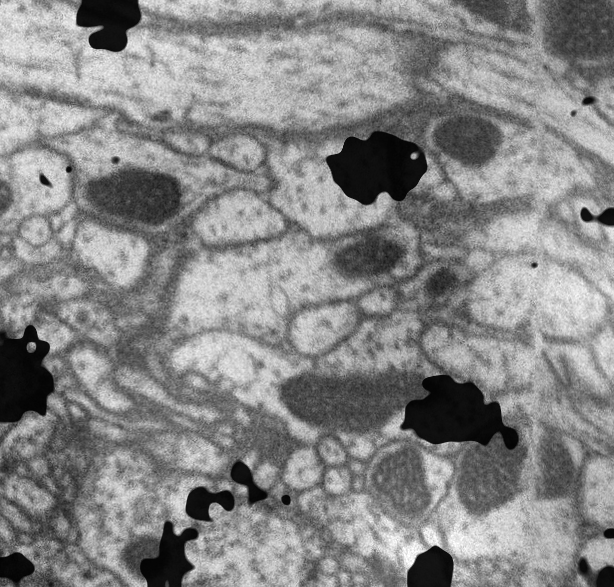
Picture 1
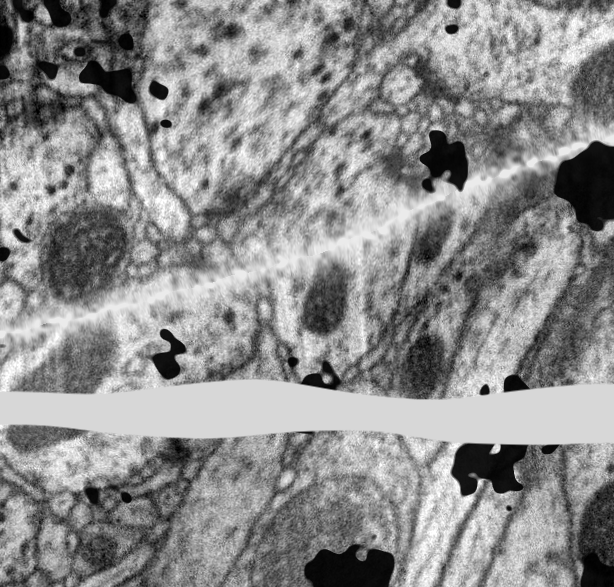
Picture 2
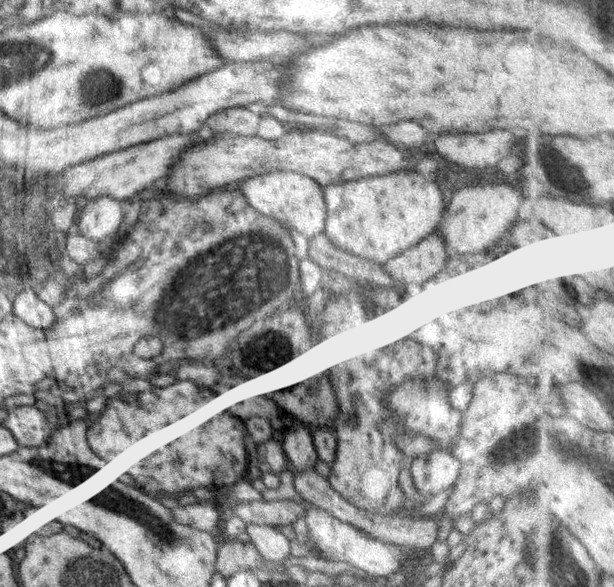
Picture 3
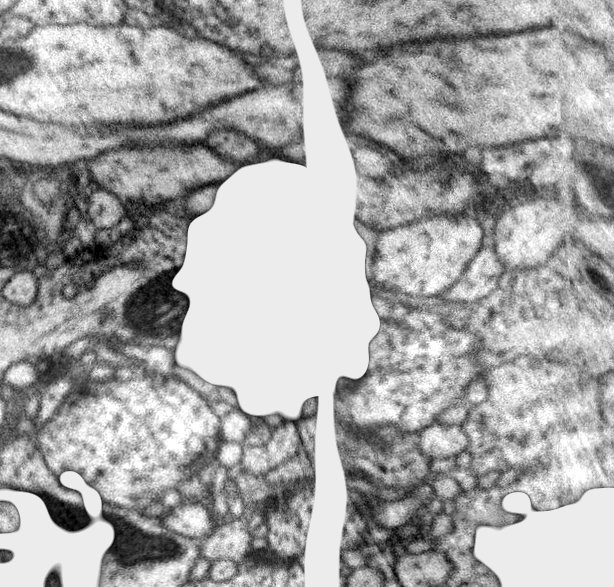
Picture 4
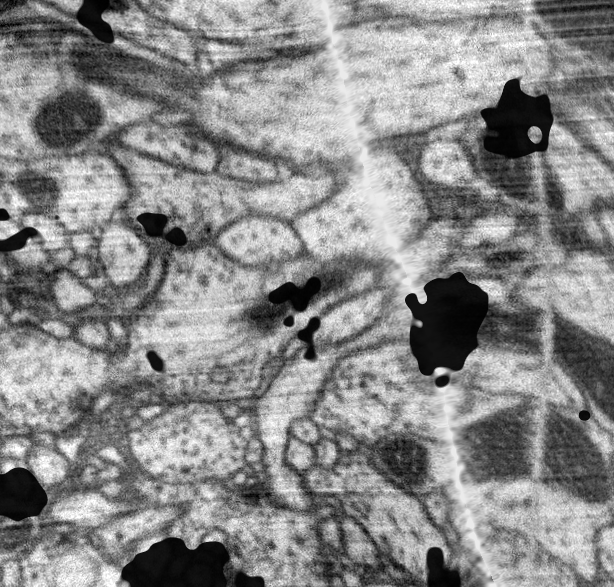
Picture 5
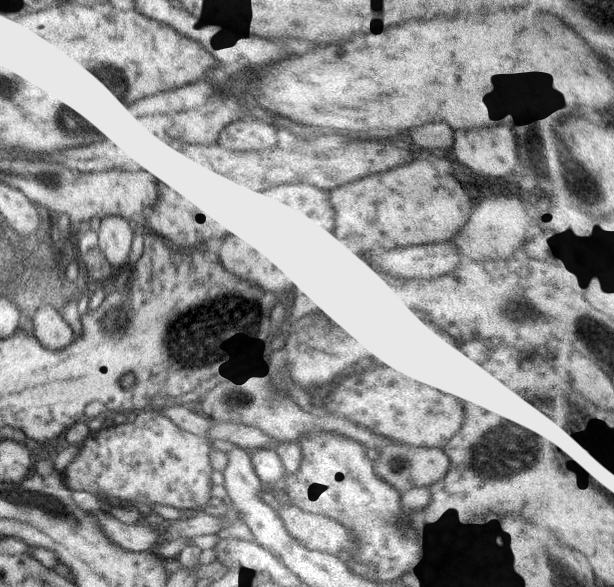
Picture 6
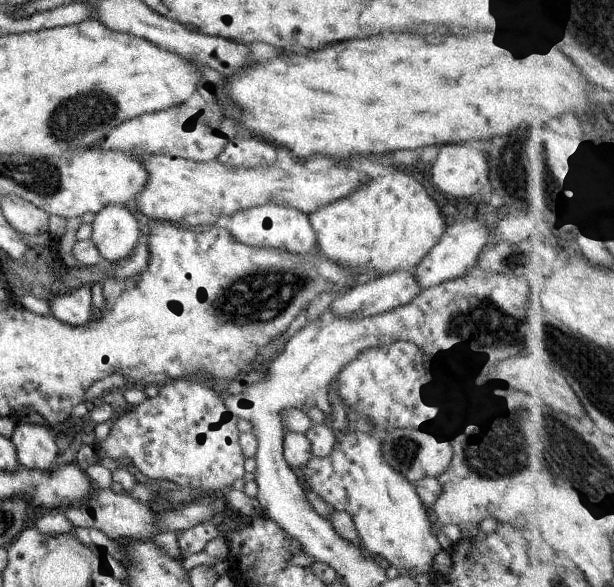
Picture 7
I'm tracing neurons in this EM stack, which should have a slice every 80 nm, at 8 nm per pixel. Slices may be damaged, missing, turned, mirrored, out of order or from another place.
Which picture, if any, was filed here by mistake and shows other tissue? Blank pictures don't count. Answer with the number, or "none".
2

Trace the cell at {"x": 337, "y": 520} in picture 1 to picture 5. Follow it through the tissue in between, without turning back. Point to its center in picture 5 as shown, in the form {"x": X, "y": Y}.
{"x": 395, "y": 520}

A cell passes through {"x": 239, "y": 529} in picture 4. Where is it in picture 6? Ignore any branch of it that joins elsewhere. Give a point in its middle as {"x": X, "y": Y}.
{"x": 180, "y": 586}

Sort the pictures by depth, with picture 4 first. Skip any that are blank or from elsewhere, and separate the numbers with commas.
4, 3, 6, 7, 5, 1

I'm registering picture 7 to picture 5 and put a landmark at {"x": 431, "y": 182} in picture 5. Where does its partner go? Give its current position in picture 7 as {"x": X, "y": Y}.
{"x": 437, "y": 191}

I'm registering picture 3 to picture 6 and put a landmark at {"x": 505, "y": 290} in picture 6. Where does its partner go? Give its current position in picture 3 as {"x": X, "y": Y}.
{"x": 488, "y": 317}

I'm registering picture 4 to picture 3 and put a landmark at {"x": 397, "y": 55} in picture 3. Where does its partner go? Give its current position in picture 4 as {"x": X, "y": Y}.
{"x": 406, "y": 65}

